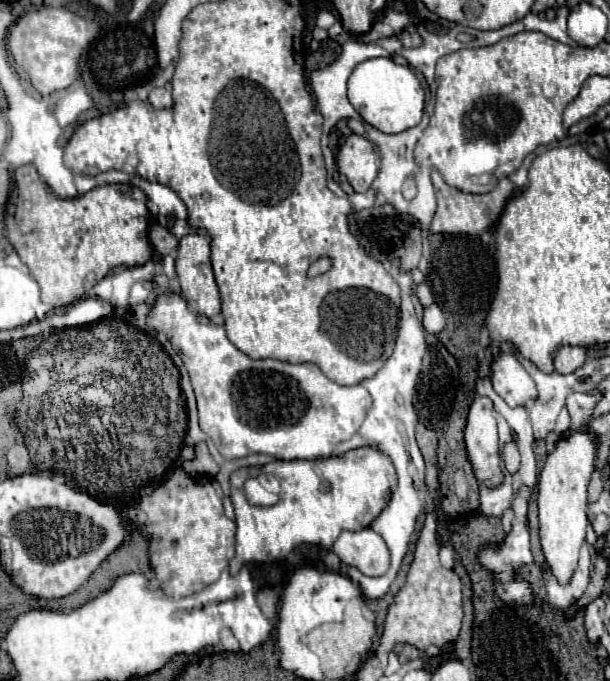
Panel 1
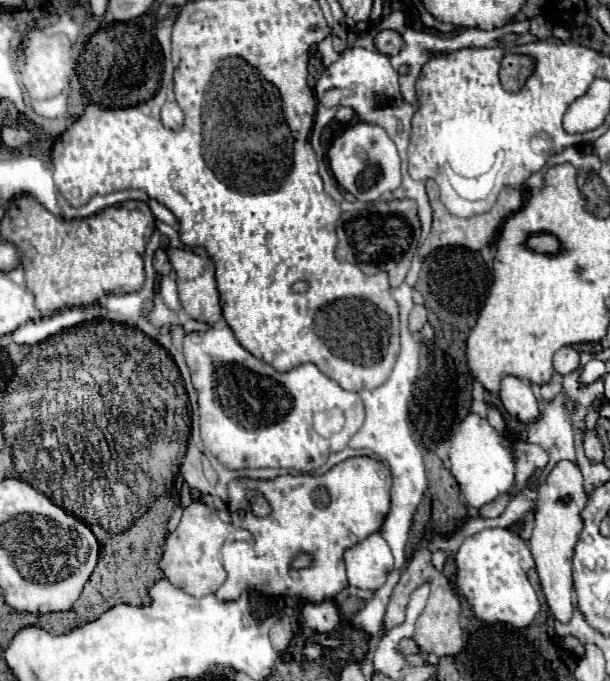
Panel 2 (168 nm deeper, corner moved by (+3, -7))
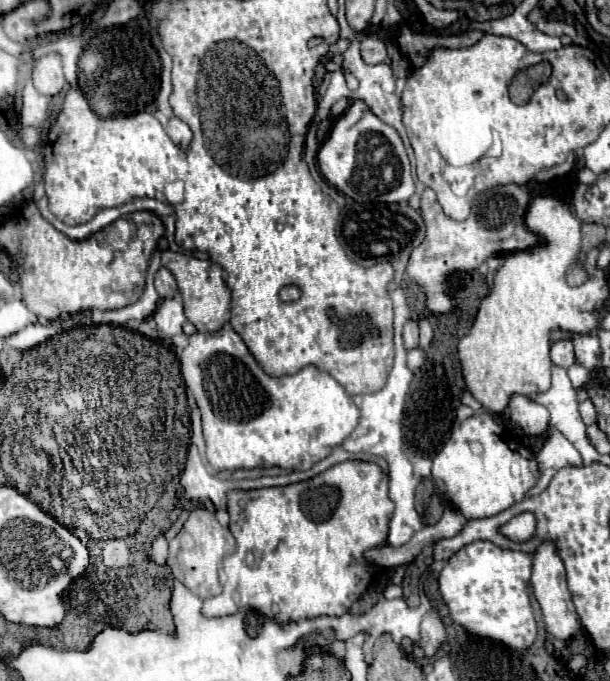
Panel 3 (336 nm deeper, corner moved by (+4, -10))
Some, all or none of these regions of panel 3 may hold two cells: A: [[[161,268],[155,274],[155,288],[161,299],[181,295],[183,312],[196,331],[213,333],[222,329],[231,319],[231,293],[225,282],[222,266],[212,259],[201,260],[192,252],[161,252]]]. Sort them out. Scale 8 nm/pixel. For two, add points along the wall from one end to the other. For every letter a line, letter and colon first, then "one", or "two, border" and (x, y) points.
A: two, border (162, 267), (165, 267), (173, 275), (178, 293)

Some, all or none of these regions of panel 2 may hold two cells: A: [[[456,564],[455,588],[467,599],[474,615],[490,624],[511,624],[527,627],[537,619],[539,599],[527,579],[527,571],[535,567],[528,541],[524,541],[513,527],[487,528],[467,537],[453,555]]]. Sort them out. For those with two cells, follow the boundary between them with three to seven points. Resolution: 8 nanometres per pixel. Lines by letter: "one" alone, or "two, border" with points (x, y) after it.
A: one

